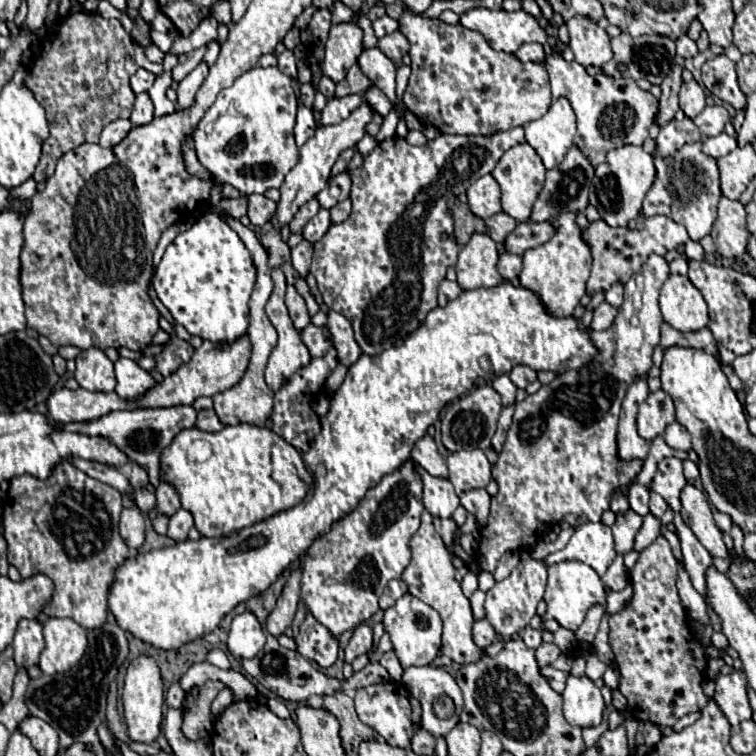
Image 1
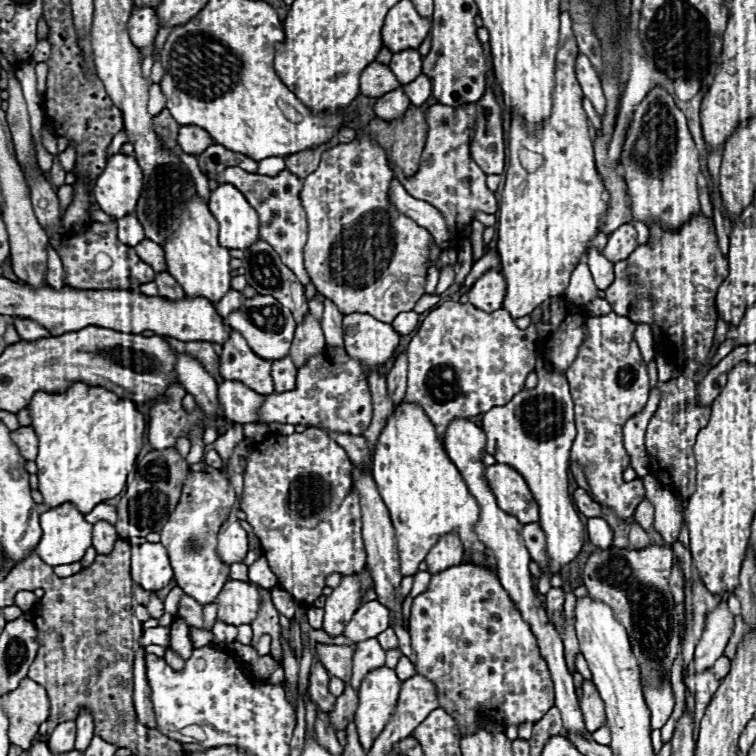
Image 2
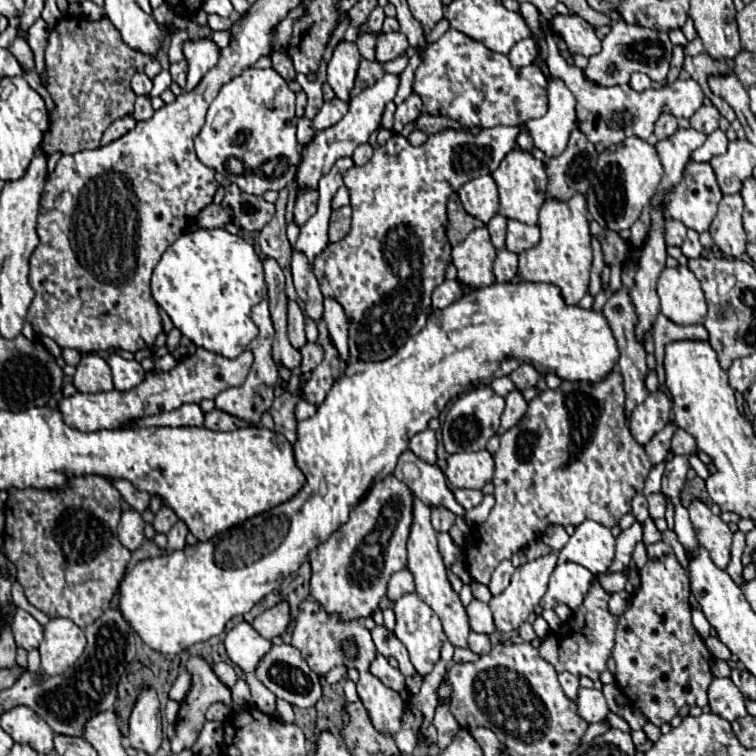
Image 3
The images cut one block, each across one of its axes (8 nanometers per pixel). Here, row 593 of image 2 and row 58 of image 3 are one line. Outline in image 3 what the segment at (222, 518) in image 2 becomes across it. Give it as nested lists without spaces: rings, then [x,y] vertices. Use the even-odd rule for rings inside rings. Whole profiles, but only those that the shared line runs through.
[[[188,38],[182,44],[182,52],[188,62],[186,90],[192,90],[204,78],[204,74],[218,64],[220,48],[214,44],[212,38],[200,38],[200,40]]]

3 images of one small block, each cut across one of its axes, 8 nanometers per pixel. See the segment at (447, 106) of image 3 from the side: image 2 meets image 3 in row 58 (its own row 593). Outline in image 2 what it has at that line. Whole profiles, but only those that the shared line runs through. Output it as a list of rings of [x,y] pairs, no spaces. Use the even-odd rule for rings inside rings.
[[[460,564],[432,574],[426,592],[412,602],[408,632],[412,636],[412,650],[416,652],[416,674],[436,686],[438,706],[454,716],[460,738],[474,734],[482,722],[512,724],[516,728],[524,722],[534,724],[554,706],[554,686],[538,640],[490,568]]]

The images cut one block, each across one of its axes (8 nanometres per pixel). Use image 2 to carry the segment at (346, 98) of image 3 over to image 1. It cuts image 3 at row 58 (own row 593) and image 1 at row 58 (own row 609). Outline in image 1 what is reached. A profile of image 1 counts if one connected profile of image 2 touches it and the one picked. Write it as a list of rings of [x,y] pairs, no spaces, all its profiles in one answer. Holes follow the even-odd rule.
[[[354,22],[332,26],[324,50],[326,56],[322,62],[322,72],[338,84],[346,78],[346,72],[362,54],[362,30]]]

